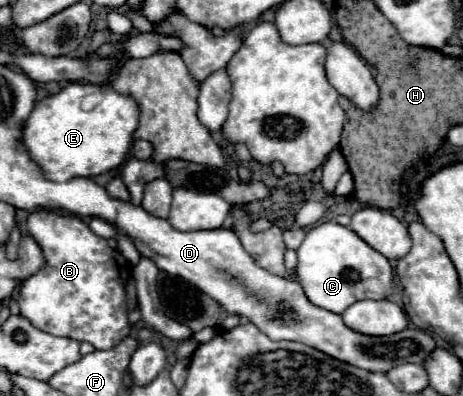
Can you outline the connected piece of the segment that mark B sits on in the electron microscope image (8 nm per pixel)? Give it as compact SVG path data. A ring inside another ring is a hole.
M37 209L27 219L27 233L41 245L47 263L39 273L21 283L21 317L29 319L29 323L33 323L39 331L75 341L87 341L95 349L111 349L123 341L131 331L125 305L125 283L131 277L131 263L117 249L111 249L103 237L93 235L89 225L75 215L59 215L49 209Z

